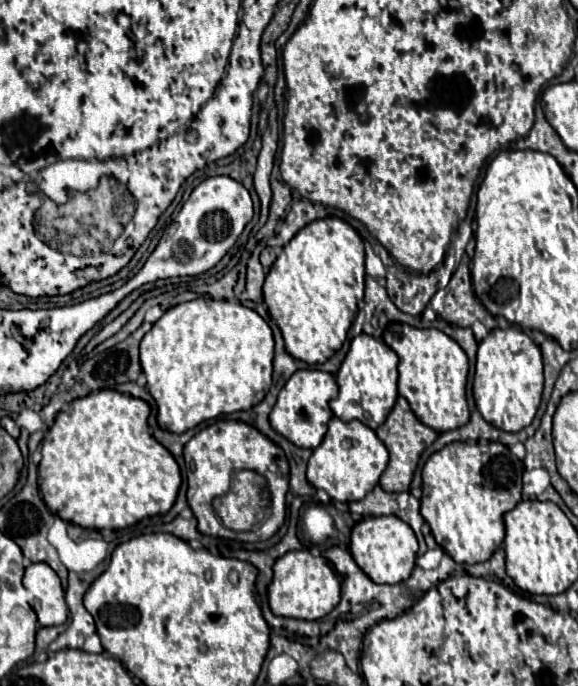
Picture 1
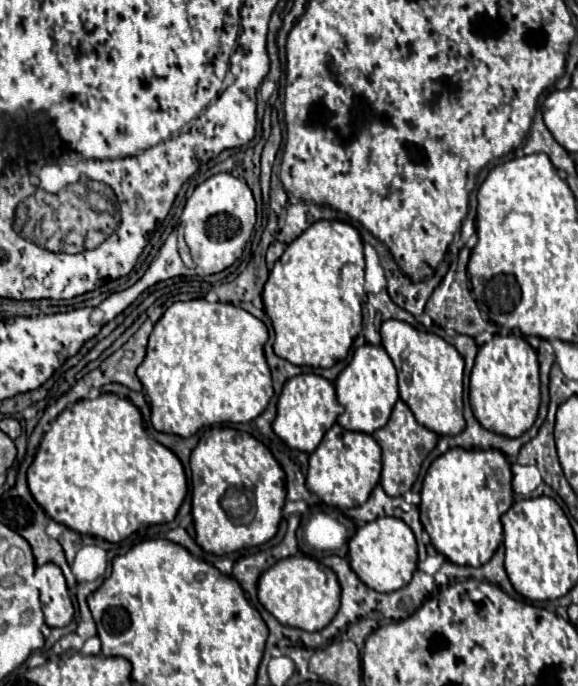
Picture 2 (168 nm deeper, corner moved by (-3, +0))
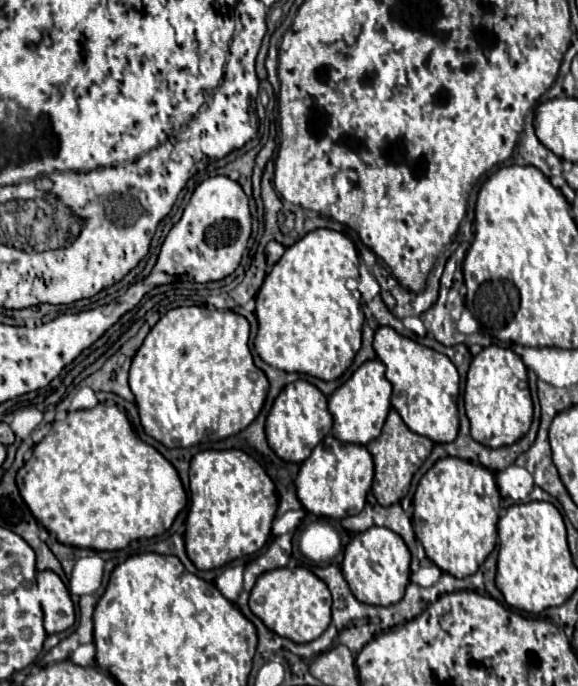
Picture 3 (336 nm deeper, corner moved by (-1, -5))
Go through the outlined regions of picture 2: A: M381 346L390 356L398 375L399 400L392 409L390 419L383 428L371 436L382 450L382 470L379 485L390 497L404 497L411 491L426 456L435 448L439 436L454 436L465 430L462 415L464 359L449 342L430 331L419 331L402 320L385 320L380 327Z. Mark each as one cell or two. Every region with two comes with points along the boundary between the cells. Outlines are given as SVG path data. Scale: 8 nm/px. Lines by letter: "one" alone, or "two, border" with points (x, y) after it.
A: two, border (399, 399), (405, 403), (420, 423), (438, 436)

